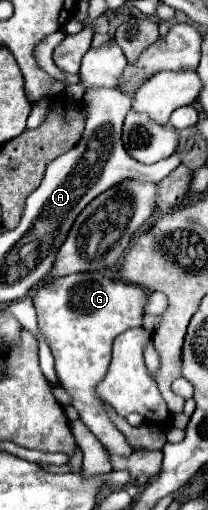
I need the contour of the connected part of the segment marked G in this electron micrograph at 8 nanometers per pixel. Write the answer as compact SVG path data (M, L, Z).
M80 272L40 286L32 300L38 312L38 328L44 332L56 360L58 380L72 396L72 406L78 410L80 420L108 450L122 456L132 454L132 448L128 446L122 432L116 430L116 426L106 416L102 400L96 398L94 386L108 370L112 340L128 328L142 326L146 292L140 286L112 280L100 272Z

